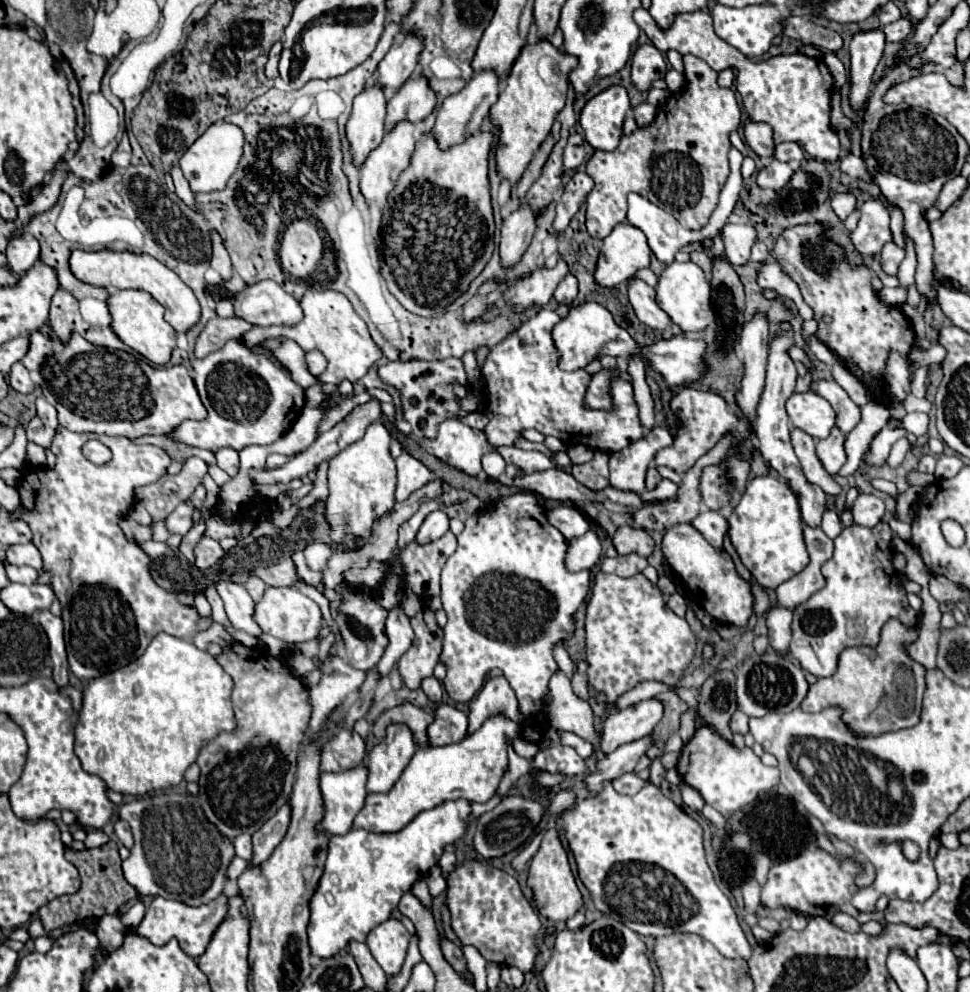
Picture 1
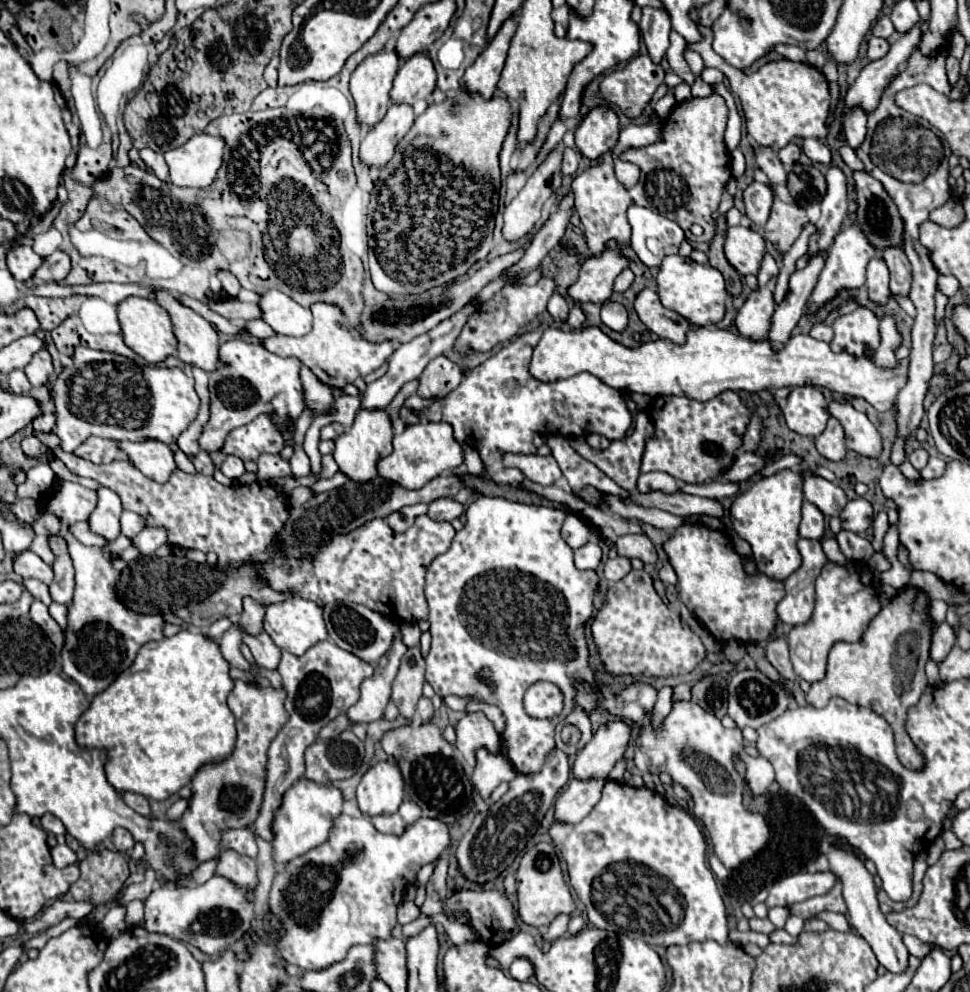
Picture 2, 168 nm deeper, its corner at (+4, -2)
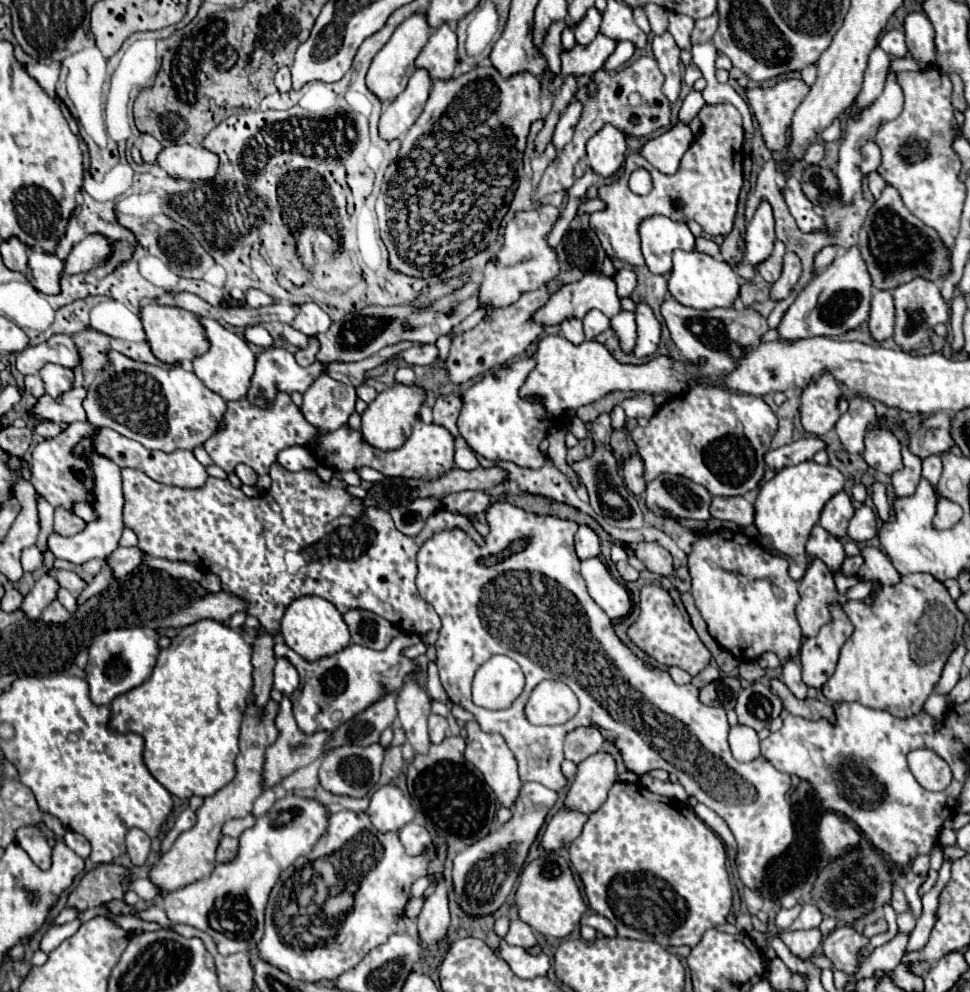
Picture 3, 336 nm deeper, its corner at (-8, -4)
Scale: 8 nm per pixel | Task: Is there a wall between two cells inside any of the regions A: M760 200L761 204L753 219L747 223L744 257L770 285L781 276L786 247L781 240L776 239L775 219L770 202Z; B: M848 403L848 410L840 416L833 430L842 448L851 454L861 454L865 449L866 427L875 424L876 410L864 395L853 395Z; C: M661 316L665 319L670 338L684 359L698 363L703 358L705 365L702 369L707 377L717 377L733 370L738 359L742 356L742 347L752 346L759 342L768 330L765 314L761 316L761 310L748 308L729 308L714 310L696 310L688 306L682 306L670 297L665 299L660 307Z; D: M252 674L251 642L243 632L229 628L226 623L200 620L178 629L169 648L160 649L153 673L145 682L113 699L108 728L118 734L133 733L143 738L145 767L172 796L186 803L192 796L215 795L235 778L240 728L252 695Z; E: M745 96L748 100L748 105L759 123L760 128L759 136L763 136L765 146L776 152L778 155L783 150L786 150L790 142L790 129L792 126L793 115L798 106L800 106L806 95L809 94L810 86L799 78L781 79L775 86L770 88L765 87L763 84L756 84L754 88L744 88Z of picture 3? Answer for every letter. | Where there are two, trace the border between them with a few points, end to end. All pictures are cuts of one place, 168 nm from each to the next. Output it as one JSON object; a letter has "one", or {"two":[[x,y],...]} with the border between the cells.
{"A":{"two":[[775,238],[771,252],[755,266]]},"B":"one","C":"one","D":"one","E":"one"}

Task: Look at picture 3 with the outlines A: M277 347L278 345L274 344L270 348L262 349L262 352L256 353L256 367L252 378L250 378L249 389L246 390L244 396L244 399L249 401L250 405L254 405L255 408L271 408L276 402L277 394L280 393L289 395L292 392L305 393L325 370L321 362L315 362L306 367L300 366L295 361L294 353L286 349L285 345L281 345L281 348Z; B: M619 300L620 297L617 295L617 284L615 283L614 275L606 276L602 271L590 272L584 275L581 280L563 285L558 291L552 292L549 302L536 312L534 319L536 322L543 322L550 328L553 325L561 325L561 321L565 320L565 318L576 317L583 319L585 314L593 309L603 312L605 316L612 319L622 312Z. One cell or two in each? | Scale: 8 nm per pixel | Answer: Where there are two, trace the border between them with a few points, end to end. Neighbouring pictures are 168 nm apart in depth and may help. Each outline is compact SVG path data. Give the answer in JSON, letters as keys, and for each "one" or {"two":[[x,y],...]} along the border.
{"A":"one","B":"one"}

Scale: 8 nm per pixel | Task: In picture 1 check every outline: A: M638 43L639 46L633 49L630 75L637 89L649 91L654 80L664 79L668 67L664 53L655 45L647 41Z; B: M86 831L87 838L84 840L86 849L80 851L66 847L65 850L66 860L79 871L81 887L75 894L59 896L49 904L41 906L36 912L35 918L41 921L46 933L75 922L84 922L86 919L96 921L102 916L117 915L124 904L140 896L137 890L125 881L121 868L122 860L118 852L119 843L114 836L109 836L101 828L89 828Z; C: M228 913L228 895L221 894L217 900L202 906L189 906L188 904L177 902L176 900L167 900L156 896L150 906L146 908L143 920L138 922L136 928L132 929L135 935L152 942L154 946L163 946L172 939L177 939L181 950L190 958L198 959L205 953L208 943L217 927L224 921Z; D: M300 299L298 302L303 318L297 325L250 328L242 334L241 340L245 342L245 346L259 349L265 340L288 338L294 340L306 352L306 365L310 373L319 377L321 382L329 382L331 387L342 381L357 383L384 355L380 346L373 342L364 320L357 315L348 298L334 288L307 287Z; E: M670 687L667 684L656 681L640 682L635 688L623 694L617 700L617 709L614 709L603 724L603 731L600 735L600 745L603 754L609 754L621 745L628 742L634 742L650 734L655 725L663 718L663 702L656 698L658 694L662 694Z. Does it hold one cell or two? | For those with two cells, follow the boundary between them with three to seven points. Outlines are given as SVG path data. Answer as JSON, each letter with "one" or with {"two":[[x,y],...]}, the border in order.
{"A":"one","B":{"two":[[113,838],[103,845],[86,849]]},"C":"one","D":{"two":[[306,352],[310,349],[318,349],[326,359],[327,363],[319,377]]},"E":{"two":[[655,697],[651,696],[632,703],[627,707],[617,709]]}}

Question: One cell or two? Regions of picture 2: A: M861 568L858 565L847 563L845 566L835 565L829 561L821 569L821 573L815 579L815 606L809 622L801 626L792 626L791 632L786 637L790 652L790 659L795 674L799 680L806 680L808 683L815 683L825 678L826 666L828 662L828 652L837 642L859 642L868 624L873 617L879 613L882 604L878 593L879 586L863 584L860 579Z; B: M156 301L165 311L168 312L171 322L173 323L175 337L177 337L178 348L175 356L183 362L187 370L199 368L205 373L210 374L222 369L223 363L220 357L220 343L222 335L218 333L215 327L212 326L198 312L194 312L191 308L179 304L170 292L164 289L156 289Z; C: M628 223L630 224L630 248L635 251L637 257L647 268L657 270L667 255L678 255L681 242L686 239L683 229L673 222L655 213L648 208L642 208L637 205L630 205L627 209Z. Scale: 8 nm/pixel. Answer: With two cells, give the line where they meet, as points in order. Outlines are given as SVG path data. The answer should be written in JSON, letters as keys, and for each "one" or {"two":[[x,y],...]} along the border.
{"A":"one","B":"one","C":"one"}

